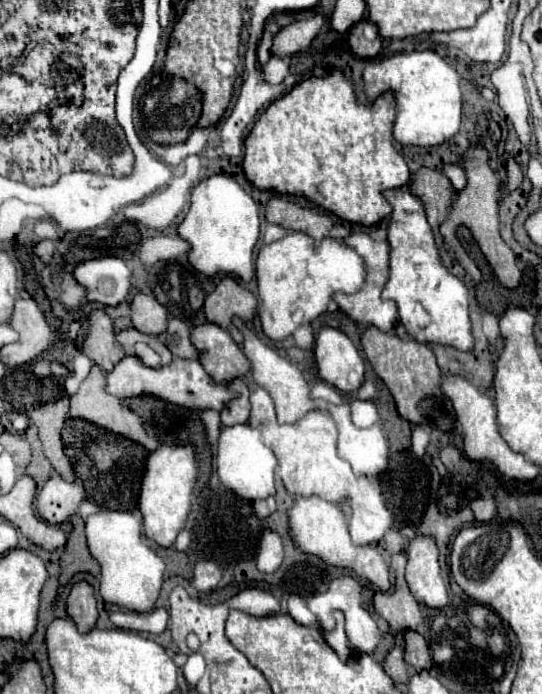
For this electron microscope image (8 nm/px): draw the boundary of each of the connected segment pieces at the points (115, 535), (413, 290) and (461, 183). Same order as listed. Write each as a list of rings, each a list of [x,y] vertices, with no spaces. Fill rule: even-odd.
[[[102,509],[86,519],[86,537],[92,557],[100,563],[100,595],[106,603],[130,609],[150,611],[164,583],[164,561],[142,543],[142,517],[134,511]]]
[[[406,187],[390,189],[384,197],[392,205],[392,219],[388,225],[390,277],[382,289],[382,297],[392,299],[398,305],[400,325],[414,341],[472,351],[474,337],[468,317],[468,287],[442,265],[422,201]]]
[[[444,165],[444,175],[450,179],[456,191],[462,191],[466,187],[466,173],[460,165]]]

